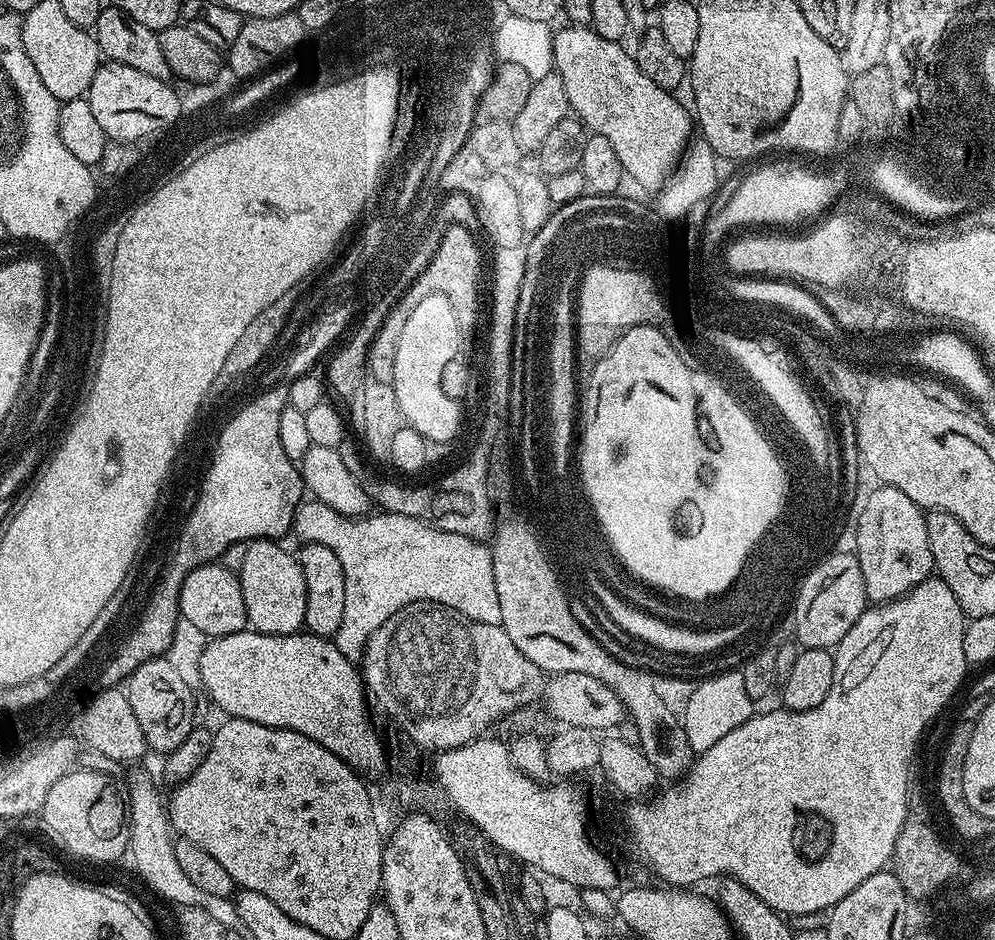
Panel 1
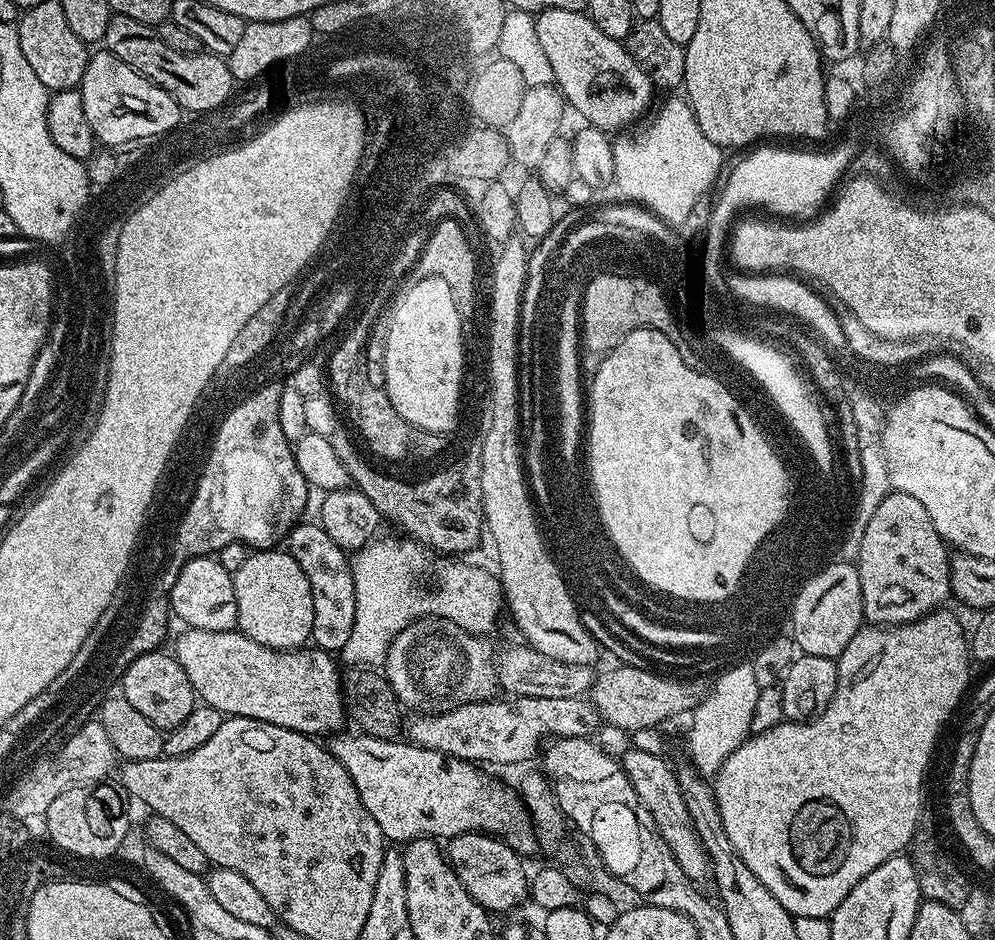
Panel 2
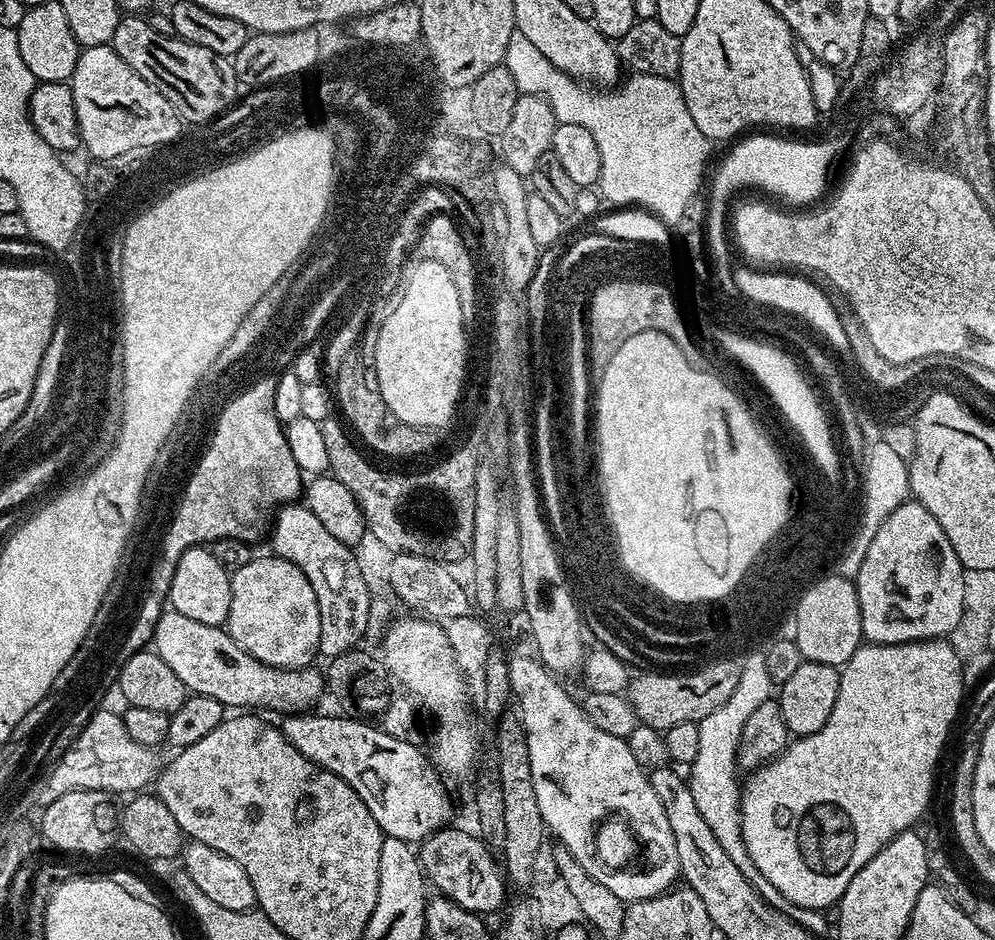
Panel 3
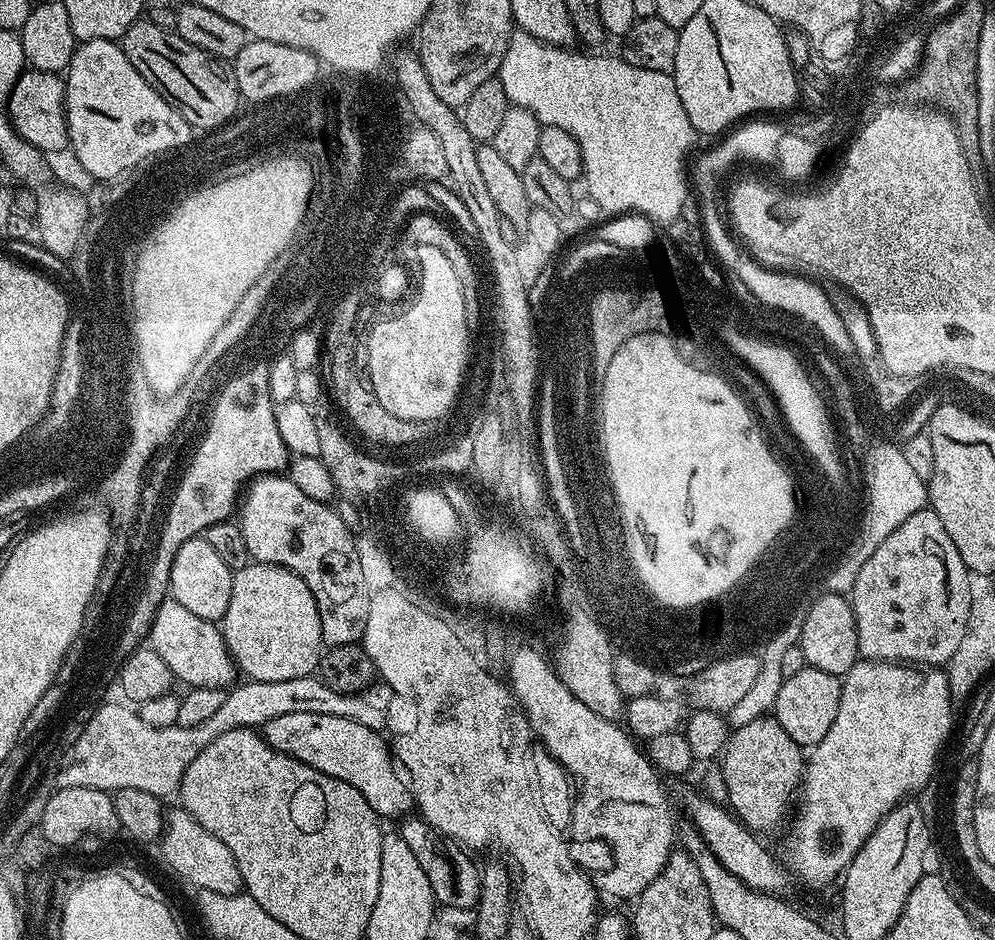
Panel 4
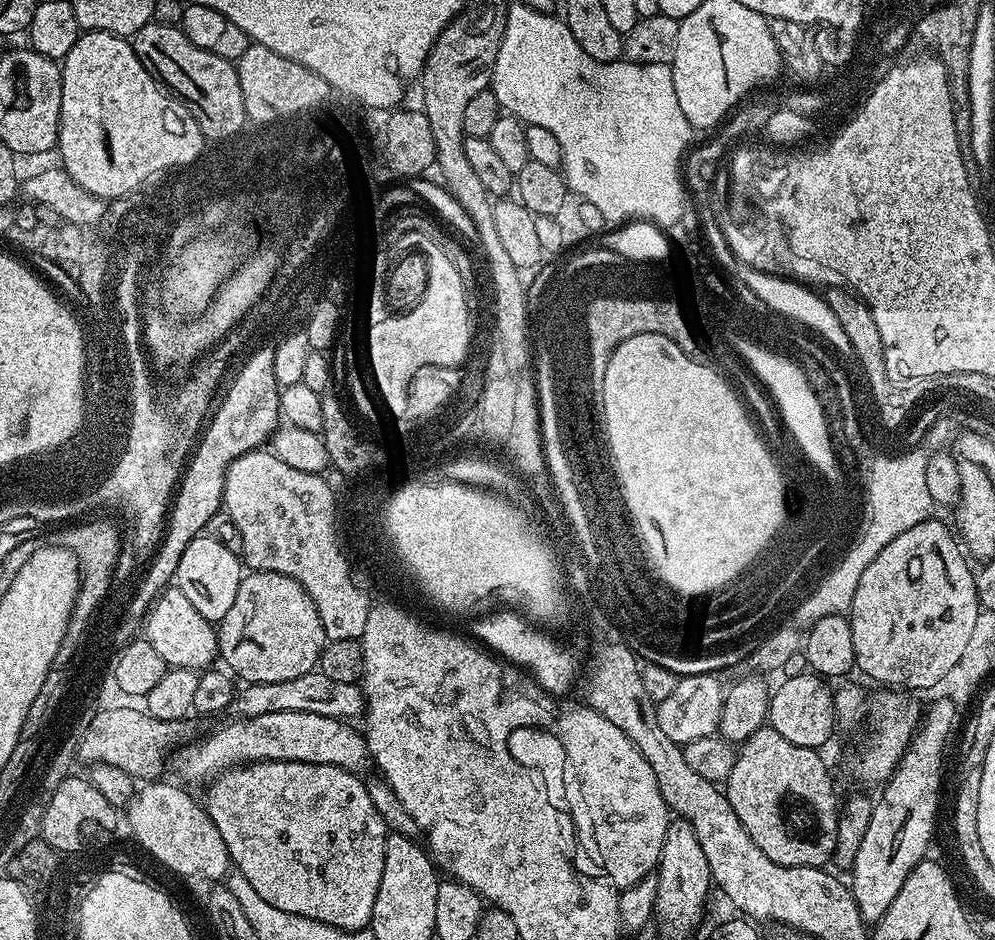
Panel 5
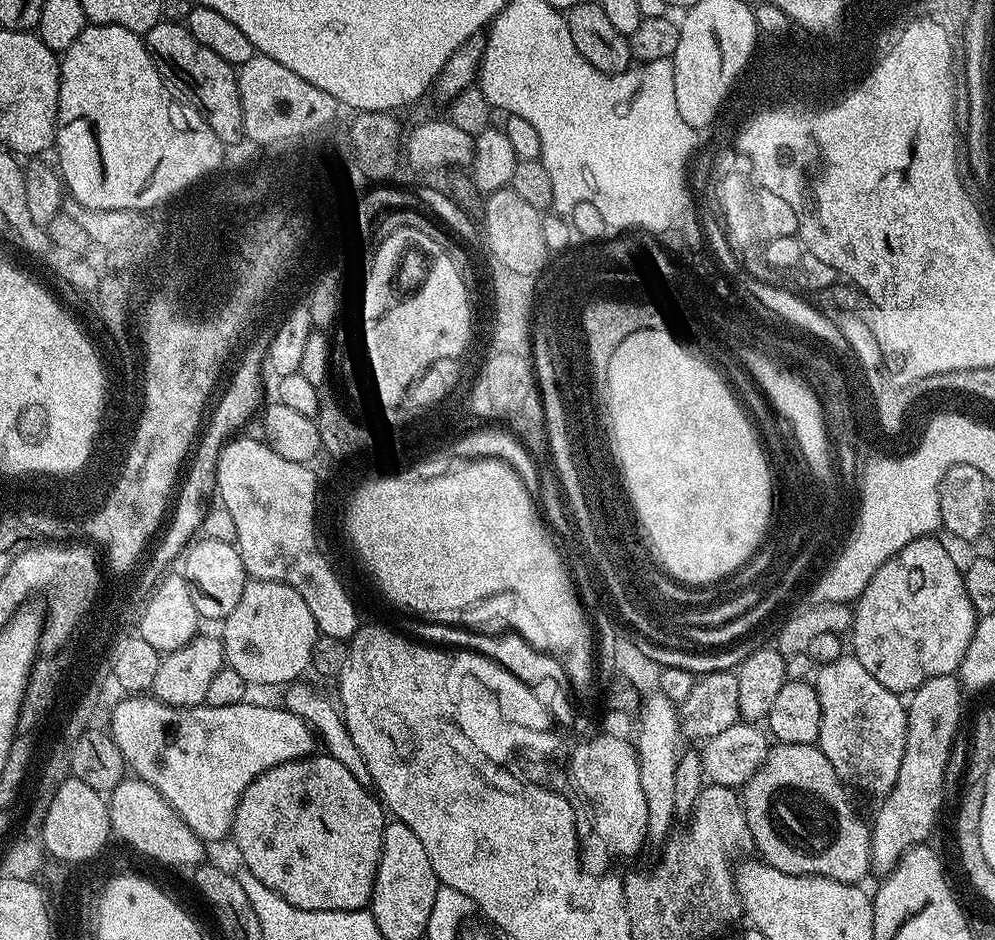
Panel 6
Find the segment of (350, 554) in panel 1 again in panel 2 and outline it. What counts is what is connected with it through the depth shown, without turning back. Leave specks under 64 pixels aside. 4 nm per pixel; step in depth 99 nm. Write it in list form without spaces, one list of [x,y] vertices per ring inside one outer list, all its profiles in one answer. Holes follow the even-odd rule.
[[[373,539],[351,557],[352,577],[356,591],[354,630],[346,642],[342,659],[348,666],[380,666],[390,642],[411,624],[414,618],[432,613],[462,626],[473,636],[487,637],[502,616],[503,593],[499,579],[484,568],[463,564],[460,558],[440,558],[436,564],[436,596],[431,596],[420,583],[432,568],[433,553],[420,541]]]

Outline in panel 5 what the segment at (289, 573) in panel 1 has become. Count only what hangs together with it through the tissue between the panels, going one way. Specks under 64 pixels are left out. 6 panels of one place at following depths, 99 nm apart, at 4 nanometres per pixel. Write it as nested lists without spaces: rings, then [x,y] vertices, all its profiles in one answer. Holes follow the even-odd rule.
[[[249,571],[240,581],[238,594],[234,597],[226,618],[218,621],[219,659],[224,659],[228,663],[227,671],[245,685],[302,678],[302,674],[313,671],[319,665],[325,645],[322,618],[318,618],[318,610],[310,594],[306,594],[306,590],[302,590],[302,586],[294,582],[294,578],[286,578],[286,574]]]

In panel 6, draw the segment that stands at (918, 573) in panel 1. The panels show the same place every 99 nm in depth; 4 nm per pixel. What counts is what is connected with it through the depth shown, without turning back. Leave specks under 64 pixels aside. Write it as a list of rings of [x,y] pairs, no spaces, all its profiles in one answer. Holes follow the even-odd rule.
[[[930,535],[909,544],[901,543],[898,554],[877,570],[854,604],[851,655],[862,662],[886,690],[897,694],[911,694],[930,678],[953,675],[965,663],[970,638],[974,638],[978,614],[966,594],[961,565],[956,565],[947,546],[936,539]]]

